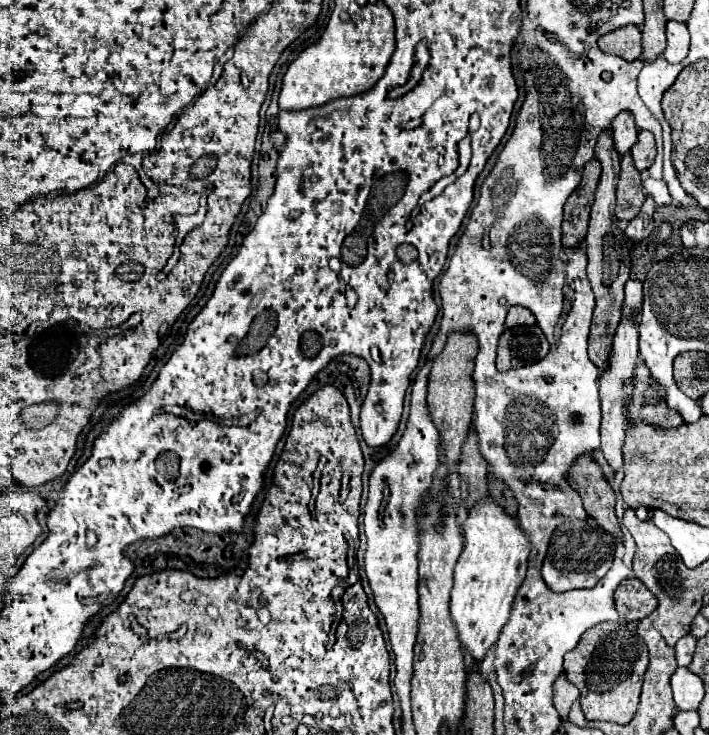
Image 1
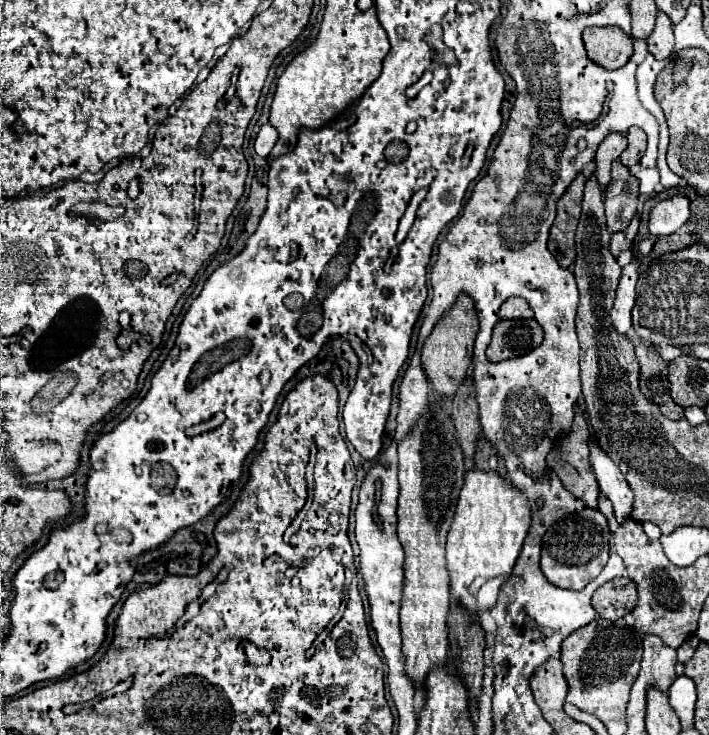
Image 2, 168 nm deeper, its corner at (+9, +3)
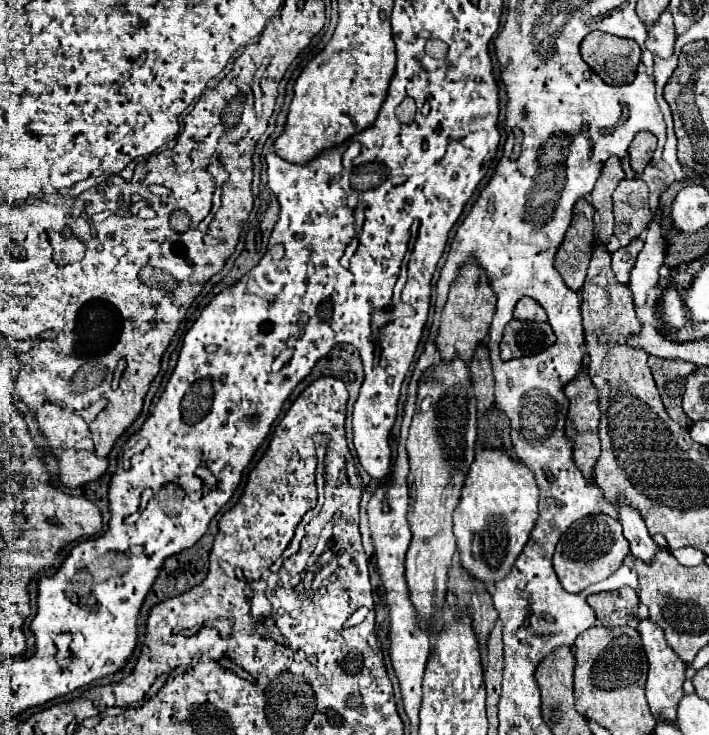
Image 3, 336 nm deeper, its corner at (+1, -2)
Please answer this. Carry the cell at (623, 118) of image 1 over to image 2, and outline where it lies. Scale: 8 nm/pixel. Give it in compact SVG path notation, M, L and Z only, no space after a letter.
M612 134L612 136L606 136L606 140L602 140L602 144L598 146L598 152L596 152L596 180L598 180L598 186L600 190L604 192L608 182L610 182L610 166L616 158L620 158L620 154L626 150L626 138L624 136L618 136L618 134Z

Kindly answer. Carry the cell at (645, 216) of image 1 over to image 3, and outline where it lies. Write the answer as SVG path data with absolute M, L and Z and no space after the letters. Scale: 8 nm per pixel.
M634 239L634 241L630 241L630 245L620 247L618 251L612 253L612 269L614 269L616 279L618 279L620 283L628 283L628 279L630 279L630 269L634 267L636 255L640 253L642 245L644 245L642 239Z

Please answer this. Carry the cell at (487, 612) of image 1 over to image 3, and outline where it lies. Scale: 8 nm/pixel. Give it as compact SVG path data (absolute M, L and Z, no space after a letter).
M478 449L476 459L464 481L458 509L454 511L454 537L460 565L472 577L484 581L486 587L494 587L498 581L502 581L502 577L506 577L506 573L510 573L514 561L518 559L518 555L522 553L524 545L530 539L536 519L538 519L538 487L534 481L534 473L524 463L510 459L502 451Z

